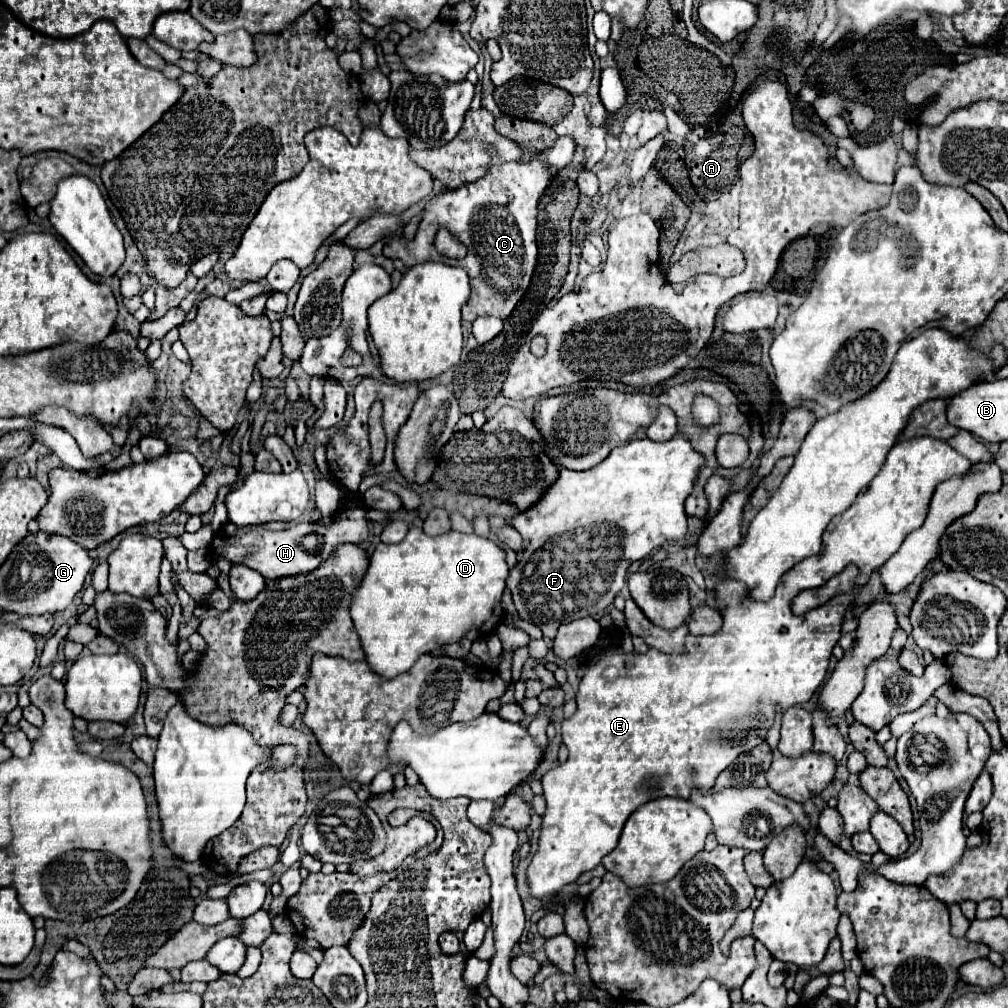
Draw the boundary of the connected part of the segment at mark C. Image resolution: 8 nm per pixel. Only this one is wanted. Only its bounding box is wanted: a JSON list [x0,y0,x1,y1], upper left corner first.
[386,137,576,323]

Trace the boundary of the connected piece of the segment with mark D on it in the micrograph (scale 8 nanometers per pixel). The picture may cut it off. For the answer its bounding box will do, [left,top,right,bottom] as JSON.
[350,527,508,679]

